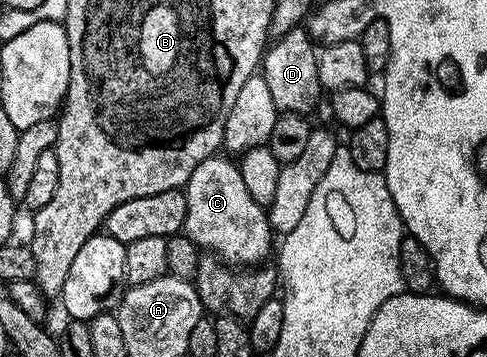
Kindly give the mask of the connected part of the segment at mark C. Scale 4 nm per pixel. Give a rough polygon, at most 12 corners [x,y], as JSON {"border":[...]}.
{"border":[[237,161],[186,181],[184,233],[227,264],[262,264],[267,211]]}

